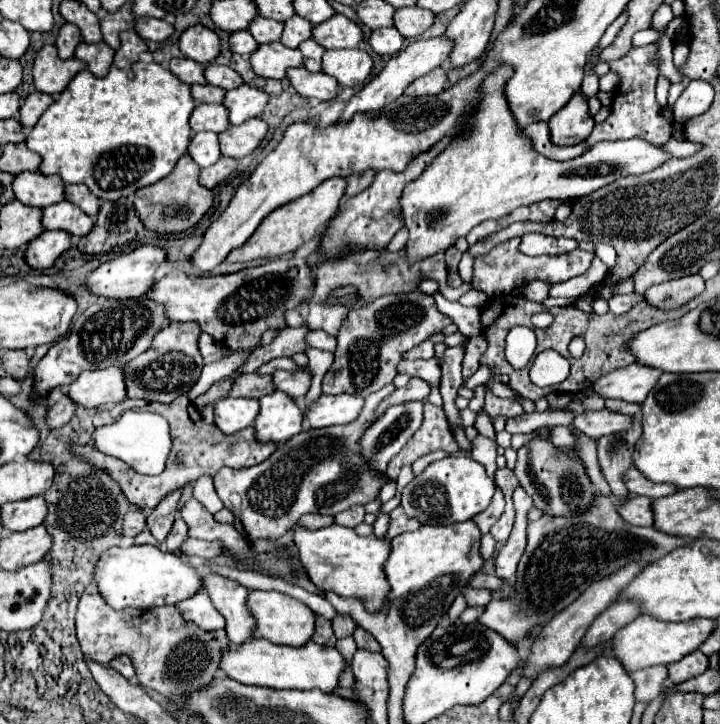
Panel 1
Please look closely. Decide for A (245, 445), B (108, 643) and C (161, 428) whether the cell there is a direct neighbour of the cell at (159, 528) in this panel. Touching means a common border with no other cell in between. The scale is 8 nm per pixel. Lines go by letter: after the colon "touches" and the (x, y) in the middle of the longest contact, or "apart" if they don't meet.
A: touches (163, 498)
B: apart
C: apart

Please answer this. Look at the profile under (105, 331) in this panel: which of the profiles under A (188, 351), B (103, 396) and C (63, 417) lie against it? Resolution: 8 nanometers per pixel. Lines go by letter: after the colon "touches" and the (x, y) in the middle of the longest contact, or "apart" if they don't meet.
A: touches (149, 347)
B: touches (94, 369)
C: touches (57, 386)

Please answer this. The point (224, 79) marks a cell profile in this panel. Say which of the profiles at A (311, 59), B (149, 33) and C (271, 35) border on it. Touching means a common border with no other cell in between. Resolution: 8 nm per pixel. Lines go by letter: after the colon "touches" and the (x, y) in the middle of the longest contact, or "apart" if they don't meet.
A: apart
B: apart
C: apart

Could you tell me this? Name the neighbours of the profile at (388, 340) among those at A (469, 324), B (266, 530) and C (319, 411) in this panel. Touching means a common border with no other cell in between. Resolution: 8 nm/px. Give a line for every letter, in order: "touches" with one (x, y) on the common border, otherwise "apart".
A: touches (440, 310)
B: touches (378, 388)
C: touches (344, 393)

